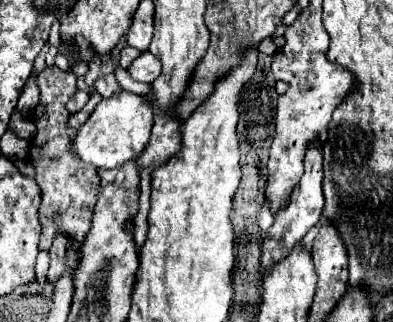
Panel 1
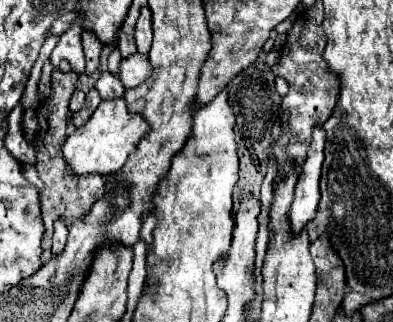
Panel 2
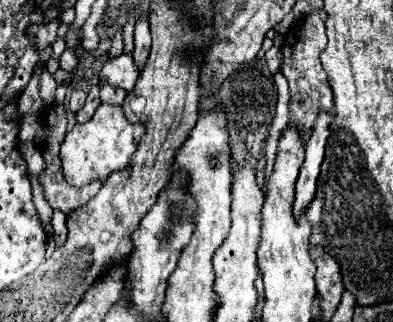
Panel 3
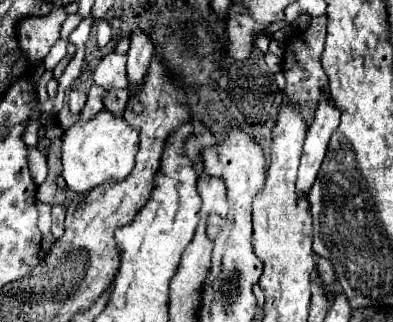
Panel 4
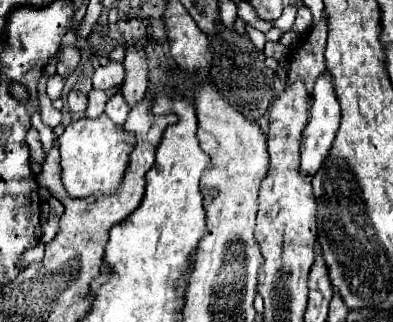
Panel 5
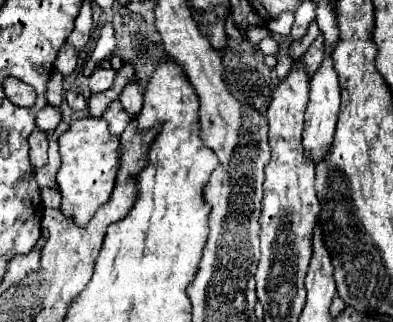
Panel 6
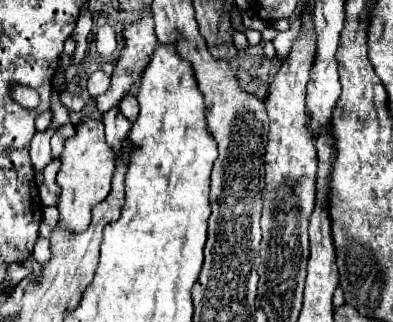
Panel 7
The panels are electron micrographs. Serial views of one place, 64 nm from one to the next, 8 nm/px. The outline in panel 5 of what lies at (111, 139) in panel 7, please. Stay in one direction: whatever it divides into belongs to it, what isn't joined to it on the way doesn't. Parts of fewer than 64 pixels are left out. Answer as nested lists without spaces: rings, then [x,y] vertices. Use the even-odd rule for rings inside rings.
[[[118,92],[118,94],[114,96],[114,102],[108,102],[108,104],[106,104],[106,116],[108,116],[116,126],[124,126],[126,118],[128,118],[128,112],[130,112],[130,108],[126,106],[126,102],[124,102],[124,98],[122,98],[122,92]]]

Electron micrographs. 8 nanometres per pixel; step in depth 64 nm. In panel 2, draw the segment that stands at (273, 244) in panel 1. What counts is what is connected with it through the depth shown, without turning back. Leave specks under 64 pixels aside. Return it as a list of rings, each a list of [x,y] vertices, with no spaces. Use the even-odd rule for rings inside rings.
[[[316,126],[312,132],[312,142],[308,148],[306,162],[302,166],[302,174],[296,182],[296,198],[292,202],[290,210],[290,224],[294,232],[300,232],[310,218],[316,214],[316,206],[320,200],[320,168],[324,162],[324,142],[326,142],[326,132],[322,126]]]

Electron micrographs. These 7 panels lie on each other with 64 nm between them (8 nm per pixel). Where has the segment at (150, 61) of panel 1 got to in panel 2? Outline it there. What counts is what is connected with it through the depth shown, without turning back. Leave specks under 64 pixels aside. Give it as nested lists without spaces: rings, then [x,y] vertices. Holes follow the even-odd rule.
[[[132,54],[120,62],[120,70],[118,70],[116,78],[120,80],[120,84],[124,88],[134,88],[148,78],[150,70],[152,70],[152,66],[148,62],[148,56]]]

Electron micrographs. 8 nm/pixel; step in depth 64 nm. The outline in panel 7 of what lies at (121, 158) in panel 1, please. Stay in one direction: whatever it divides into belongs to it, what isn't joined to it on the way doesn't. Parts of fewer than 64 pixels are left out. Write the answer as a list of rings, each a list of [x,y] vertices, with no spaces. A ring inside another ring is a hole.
[[[86,118],[76,124],[76,134],[66,140],[62,152],[62,168],[58,172],[60,196],[56,208],[60,210],[58,226],[64,226],[72,234],[84,232],[90,224],[92,208],[102,202],[110,192],[110,180],[114,176],[114,152],[104,142],[104,124],[100,120]]]

